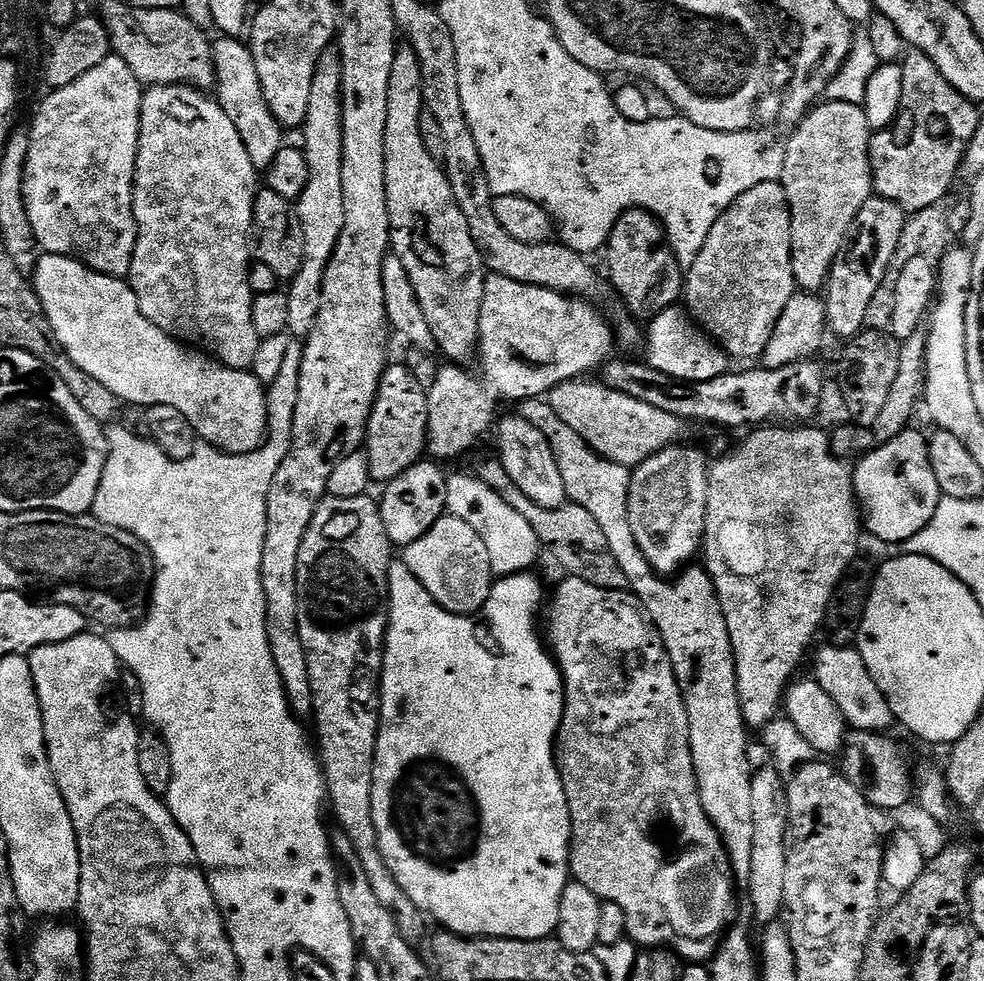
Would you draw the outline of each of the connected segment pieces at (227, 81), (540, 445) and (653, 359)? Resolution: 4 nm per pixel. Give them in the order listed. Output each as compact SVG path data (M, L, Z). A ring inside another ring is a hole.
M220 38L220 41L217 39L212 45L212 57L216 62L215 85L220 88L219 102L226 110L230 122L234 122L246 146L246 154L250 154L250 162L254 162L257 170L267 170L280 153L282 129L264 97L251 47L240 38Z
M519 414L499 417L495 425L496 444L500 447L498 459L503 464L506 474L534 502L543 508L560 508L568 500L566 494L566 482L562 482L562 470L560 461L557 460L550 442L546 442L546 434L530 422L526 422ZM500 424L500 425L499 425Z
M683 307L667 308L655 316L646 328L646 362L654 370L675 380L706 382L730 371L730 357Z

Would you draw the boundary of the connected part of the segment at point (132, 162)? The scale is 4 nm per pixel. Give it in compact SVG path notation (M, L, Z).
M109 54L102 63L94 66L78 82L74 82L65 88L49 91L48 112L40 112L36 116L36 125L31 125L32 154L28 157L27 175L24 177L24 206L28 209L28 217L34 226L37 245L45 253L53 256L70 256L79 260L88 268L101 272L104 276L115 276L117 278L127 277L132 269L132 259L136 249L136 219L134 218L134 206L132 205L132 187L136 181L136 155L138 154L138 138L140 137L140 111L144 101L145 85L126 66L126 62L120 56Z

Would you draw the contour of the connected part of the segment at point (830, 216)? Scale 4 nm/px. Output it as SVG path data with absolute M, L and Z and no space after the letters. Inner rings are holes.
M832 100L817 103L791 132L792 137L786 140L784 173L780 175L779 183L784 185L792 211L792 265L796 286L797 289L816 294L827 285L834 258L842 250L854 218L858 218L862 206L874 194L872 163L868 153L873 133L863 107Z

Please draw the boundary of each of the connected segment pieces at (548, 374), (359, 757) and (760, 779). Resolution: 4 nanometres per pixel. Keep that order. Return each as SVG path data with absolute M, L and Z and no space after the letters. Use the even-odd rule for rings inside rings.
M489 275L484 282L482 318L480 319L480 343L478 356L484 359L484 380L468 373L464 366L444 366L436 376L428 393L428 446L429 457L437 461L452 460L468 452L480 440L484 431L494 424L492 411L499 400L534 400L547 397L548 393L567 380L584 378L587 372L603 369L609 363L614 348L614 328L600 317L596 308L591 308L584 298L556 292L553 288L539 288L533 284L514 282L514 278Z
M365 494L358 498L325 498L320 501L298 556L300 641L308 656L312 706L316 716L316 732L320 735L318 752L322 757L331 811L332 808L336 811L337 818L344 826L343 835L352 839L366 870L366 878L370 878L370 886L374 886L378 902L390 910L405 940L417 942L424 936L425 917L418 906L410 902L406 890L398 886L392 871L386 866L376 841L372 817L372 767L376 765L376 735L380 732L380 671L384 668L384 638L388 634L388 567L394 563L394 545L386 534L379 503L370 497Z
M760 769L753 775L751 789L753 791L754 813L754 852L751 855L751 878L748 881L750 898L754 908L754 914L762 926L775 923L779 912L783 911L785 886L786 886L786 860L788 858L788 807L787 785L779 769Z

